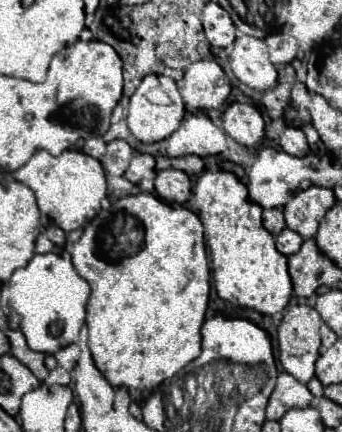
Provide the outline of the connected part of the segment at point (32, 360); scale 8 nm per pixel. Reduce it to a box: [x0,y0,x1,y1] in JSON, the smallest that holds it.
[17,350,49,382]

